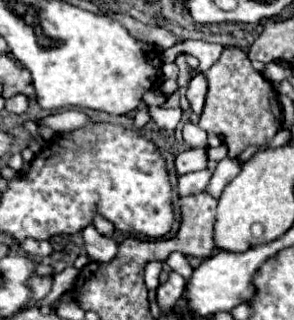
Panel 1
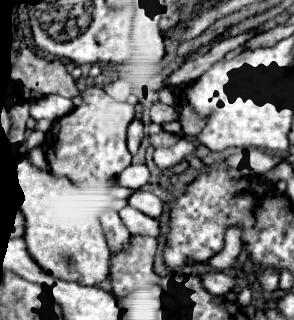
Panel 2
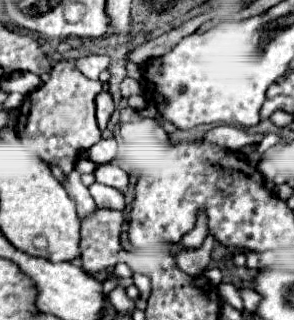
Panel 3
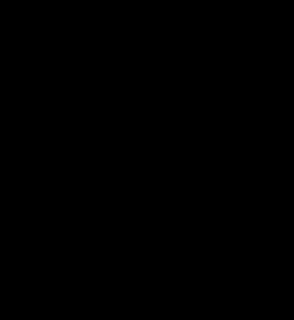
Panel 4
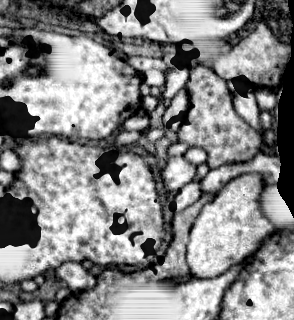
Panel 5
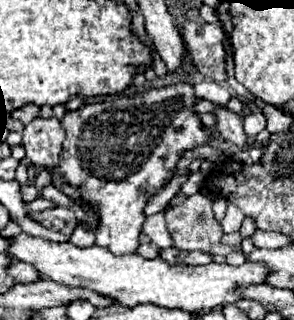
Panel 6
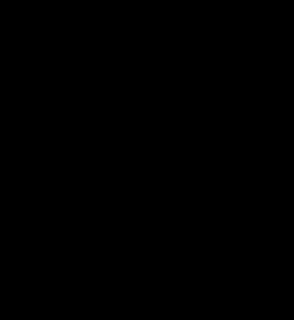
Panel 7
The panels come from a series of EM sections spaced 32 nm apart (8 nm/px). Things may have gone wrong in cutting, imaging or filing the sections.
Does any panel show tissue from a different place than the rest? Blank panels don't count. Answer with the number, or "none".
6

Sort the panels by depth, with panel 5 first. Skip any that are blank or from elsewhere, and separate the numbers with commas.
5, 1, 3, 2

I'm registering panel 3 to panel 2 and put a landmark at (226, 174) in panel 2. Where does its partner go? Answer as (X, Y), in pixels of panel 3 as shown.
(196, 150)

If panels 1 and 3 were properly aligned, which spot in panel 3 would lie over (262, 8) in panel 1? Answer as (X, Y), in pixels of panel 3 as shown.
(37, 21)

